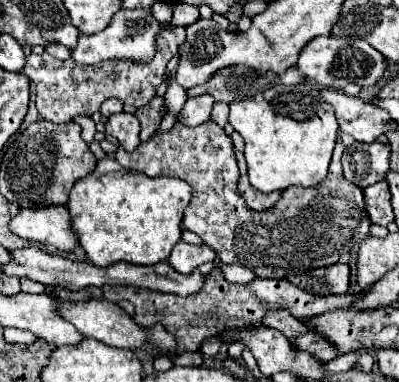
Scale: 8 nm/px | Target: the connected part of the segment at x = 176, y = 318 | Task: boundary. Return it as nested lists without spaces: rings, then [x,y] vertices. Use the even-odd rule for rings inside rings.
[[[212,269],[208,275],[204,275],[204,287],[194,293],[192,297],[180,297],[172,293],[160,293],[160,291],[150,291],[150,289],[138,289],[132,285],[104,285],[102,287],[104,297],[120,303],[122,299],[128,299],[136,305],[136,323],[142,323],[144,327],[154,325],[162,321],[172,335],[178,337],[178,355],[184,351],[198,351],[202,347],[202,341],[208,337],[222,335],[228,327],[230,329],[246,329],[262,323],[262,319],[278,309],[290,311],[292,317],[296,319],[308,319],[316,317],[334,309],[346,309],[356,295],[312,295],[308,291],[298,289],[296,285],[288,283],[286,279],[254,279],[254,283],[244,285],[234,285],[228,283],[222,275],[222,271]]]

